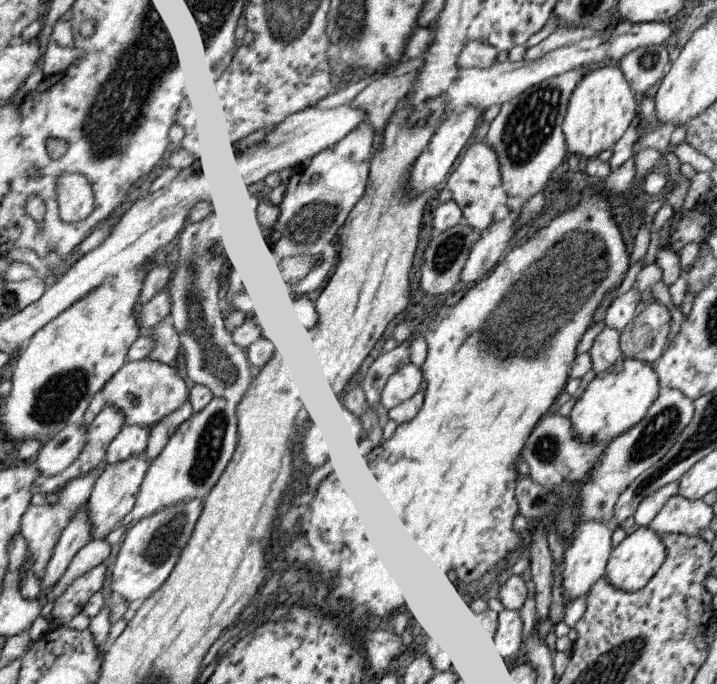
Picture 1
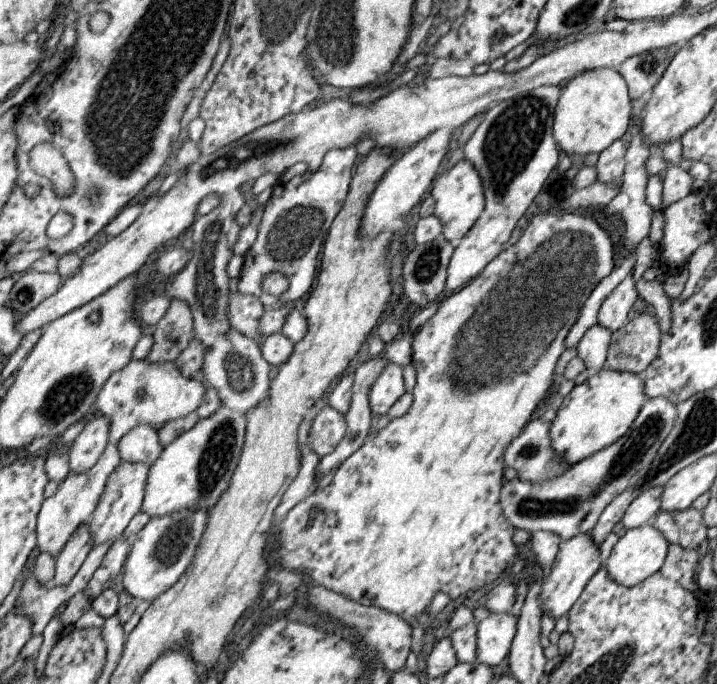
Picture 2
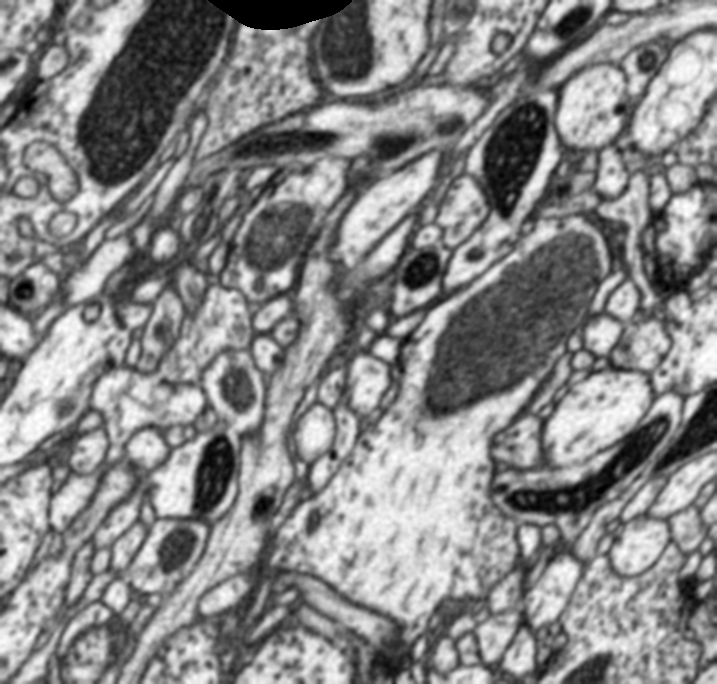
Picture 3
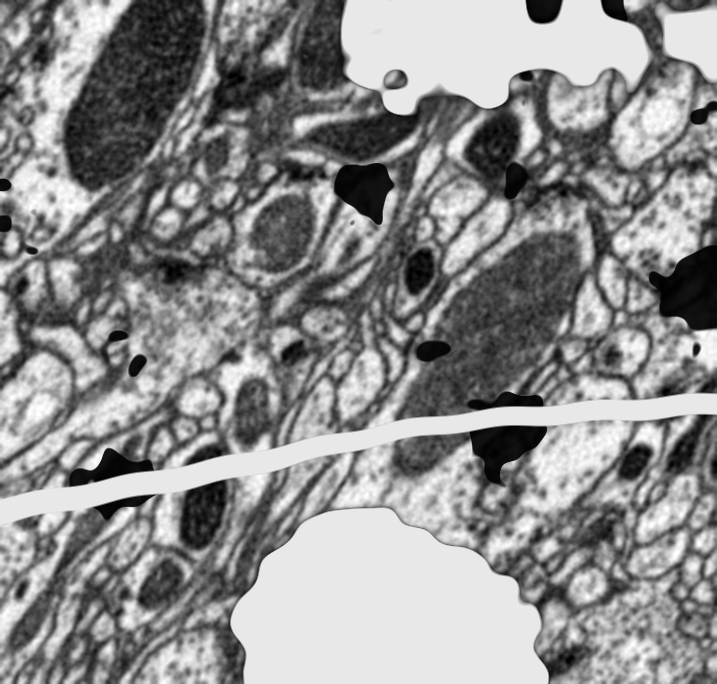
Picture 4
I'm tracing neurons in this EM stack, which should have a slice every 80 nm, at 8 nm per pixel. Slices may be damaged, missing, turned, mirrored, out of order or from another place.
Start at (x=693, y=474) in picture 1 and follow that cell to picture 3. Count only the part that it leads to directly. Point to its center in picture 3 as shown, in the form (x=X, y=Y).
(x=681, y=487)

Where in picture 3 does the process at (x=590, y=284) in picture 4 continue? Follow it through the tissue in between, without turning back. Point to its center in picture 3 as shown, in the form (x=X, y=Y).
(x=600, y=335)

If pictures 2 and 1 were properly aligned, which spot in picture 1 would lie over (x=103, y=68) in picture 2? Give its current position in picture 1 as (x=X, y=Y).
(x=91, y=74)

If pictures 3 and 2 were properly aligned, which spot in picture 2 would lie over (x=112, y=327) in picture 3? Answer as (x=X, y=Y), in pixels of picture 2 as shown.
(x=115, y=329)

